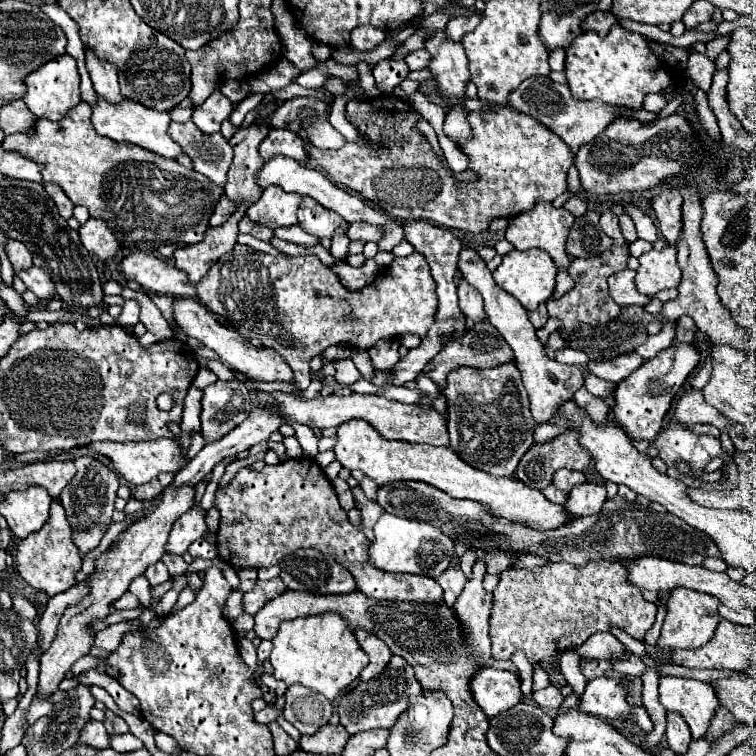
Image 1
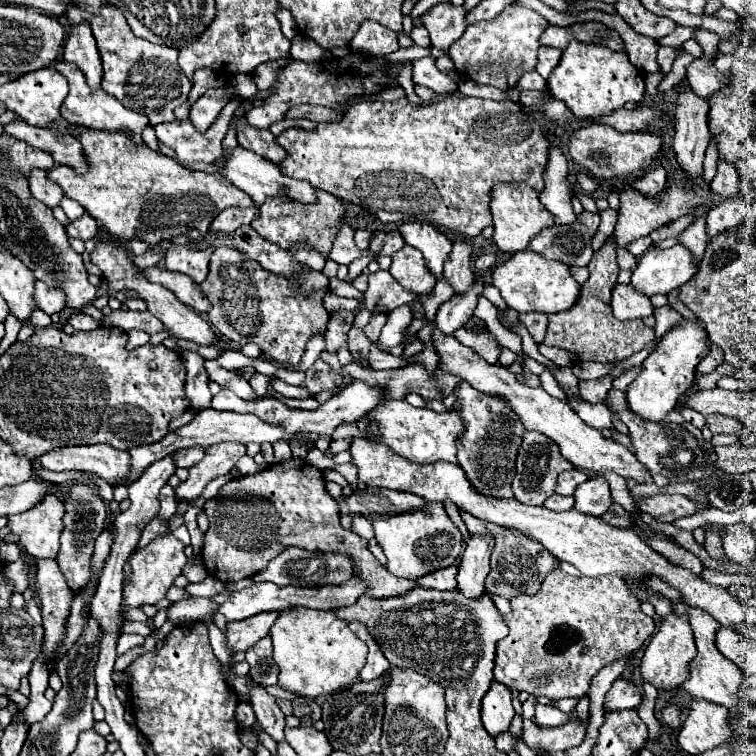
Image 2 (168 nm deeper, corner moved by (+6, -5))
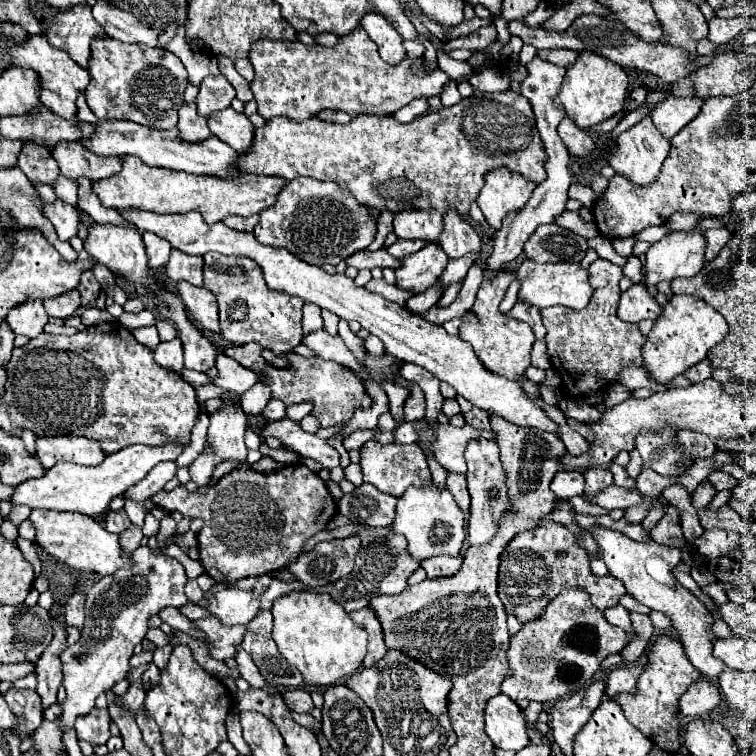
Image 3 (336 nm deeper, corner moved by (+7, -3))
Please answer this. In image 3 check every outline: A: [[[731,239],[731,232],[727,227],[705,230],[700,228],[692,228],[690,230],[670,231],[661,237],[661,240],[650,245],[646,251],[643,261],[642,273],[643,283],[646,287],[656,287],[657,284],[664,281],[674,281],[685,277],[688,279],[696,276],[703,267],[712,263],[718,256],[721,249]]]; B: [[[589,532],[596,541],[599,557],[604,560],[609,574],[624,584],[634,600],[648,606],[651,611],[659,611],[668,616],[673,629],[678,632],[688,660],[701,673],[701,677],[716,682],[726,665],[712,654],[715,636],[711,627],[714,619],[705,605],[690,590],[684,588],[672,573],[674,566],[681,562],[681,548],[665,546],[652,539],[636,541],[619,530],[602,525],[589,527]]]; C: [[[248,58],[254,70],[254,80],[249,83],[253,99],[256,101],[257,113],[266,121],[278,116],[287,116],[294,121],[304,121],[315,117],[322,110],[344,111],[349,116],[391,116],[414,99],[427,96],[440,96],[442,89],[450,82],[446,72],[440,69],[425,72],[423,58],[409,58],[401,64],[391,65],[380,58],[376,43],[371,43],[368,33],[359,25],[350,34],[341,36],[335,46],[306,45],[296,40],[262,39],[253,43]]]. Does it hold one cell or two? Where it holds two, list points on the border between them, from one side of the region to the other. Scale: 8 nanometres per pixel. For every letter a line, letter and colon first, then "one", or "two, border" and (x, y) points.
A: two, border (705, 231), (703, 233), (706, 243), (703, 259), (705, 265)
B: one
C: one

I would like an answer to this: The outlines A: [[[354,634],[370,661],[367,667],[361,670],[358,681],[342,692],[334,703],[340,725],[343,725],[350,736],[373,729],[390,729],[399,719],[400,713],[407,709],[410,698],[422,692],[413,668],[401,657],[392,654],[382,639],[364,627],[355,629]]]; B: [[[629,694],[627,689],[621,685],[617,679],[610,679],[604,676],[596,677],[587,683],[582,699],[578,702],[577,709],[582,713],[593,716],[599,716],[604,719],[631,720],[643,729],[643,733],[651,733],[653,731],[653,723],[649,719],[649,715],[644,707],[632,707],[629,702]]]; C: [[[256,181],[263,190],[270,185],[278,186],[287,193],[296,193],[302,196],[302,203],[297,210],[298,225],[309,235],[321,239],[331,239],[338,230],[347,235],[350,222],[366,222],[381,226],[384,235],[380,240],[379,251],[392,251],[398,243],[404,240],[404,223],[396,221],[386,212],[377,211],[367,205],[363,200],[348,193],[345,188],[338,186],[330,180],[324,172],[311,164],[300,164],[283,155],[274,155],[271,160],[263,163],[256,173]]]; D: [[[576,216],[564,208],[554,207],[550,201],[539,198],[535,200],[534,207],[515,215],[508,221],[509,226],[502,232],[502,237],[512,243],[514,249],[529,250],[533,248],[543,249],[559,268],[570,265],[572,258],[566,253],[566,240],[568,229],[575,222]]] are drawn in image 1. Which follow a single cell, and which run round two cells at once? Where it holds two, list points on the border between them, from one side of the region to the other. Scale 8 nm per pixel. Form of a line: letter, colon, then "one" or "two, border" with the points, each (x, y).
A: two, border (392, 654), (388, 662), (373, 678), (366, 681), (359, 680)
B: one
C: two, border (302, 196), (307, 195), (349, 222)
D: one

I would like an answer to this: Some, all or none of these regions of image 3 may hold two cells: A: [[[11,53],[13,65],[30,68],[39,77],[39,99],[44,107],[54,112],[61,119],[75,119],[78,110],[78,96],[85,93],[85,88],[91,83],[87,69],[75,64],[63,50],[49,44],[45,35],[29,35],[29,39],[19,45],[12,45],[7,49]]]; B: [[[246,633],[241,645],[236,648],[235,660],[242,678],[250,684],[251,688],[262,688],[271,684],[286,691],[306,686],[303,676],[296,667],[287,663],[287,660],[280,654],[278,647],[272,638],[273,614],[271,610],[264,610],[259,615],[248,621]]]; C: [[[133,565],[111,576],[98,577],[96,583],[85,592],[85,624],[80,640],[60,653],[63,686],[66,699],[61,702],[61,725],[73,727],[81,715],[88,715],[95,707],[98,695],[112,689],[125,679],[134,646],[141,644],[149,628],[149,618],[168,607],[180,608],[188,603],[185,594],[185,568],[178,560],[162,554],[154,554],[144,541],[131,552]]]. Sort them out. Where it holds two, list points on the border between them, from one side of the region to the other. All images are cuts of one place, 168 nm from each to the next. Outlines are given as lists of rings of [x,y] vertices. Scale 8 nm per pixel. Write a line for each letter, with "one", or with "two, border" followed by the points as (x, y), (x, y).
A: one
B: two, border (241, 645), (254, 664), (267, 683)
C: one

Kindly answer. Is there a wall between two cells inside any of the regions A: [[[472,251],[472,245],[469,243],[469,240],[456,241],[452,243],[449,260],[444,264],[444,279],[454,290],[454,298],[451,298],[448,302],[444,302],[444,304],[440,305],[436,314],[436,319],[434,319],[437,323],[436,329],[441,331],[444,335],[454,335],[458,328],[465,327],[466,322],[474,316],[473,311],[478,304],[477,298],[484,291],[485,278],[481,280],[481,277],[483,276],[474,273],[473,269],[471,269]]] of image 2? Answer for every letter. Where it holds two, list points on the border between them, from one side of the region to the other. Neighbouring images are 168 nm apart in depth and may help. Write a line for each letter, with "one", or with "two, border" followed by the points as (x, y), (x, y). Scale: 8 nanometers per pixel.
A: two, border (477, 274), (468, 290), (454, 295)

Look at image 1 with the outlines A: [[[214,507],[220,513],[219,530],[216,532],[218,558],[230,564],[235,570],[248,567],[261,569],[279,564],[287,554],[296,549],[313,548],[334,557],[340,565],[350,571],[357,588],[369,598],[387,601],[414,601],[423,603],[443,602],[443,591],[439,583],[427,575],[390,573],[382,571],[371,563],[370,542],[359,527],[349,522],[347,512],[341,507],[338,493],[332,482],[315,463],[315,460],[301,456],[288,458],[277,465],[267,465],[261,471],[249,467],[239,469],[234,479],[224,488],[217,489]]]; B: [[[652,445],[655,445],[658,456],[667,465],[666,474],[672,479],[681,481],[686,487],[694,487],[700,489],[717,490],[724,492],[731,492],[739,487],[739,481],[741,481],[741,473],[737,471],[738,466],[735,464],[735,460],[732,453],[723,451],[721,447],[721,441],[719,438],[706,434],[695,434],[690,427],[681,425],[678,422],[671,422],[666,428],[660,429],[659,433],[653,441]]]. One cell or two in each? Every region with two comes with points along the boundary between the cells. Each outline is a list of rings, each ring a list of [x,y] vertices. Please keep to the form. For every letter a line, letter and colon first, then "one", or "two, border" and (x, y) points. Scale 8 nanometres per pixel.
A: one
B: one

